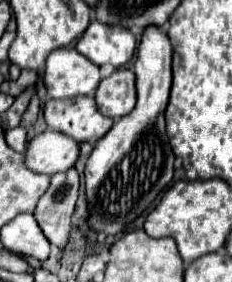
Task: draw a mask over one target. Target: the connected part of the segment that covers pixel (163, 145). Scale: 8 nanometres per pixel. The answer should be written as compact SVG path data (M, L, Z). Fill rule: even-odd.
M157 25L145 27L133 67L137 105L129 115L113 123L87 159L85 193L91 213L89 225L107 237L119 237L121 231L125 231L127 225L133 225L133 221L147 211L157 195L173 181L175 155L165 131L165 107L171 89L171 57L173 45L167 33Z

